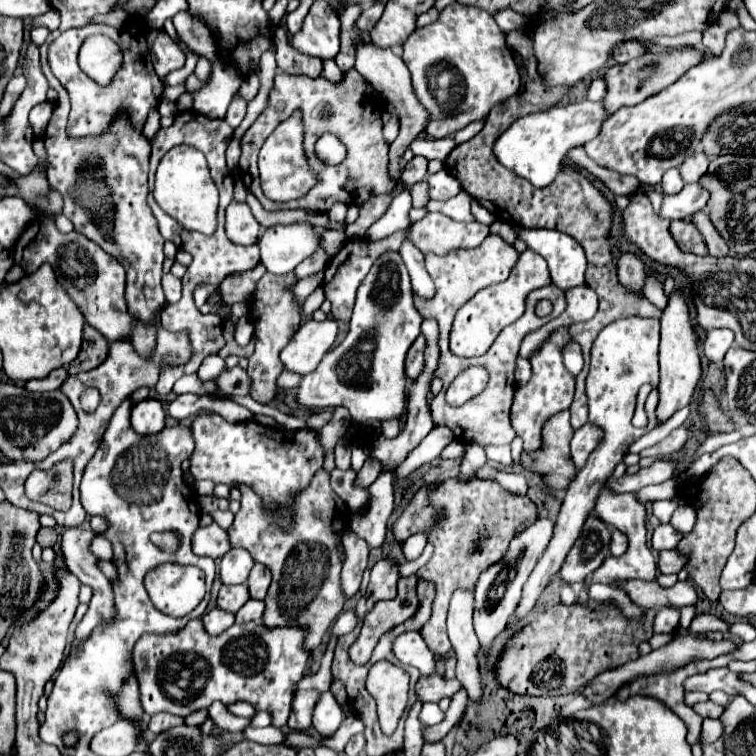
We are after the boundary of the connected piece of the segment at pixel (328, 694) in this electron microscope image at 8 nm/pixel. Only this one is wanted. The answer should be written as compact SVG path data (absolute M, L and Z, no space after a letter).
M328 689L328 691L320 693L318 705L314 707L314 713L312 713L312 727L322 737L330 737L340 727L342 721L344 721L344 711L338 705L332 691Z

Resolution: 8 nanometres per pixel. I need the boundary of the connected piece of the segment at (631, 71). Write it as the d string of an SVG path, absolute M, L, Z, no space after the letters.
M674 49L674 53L664 53L664 51L650 51L644 57L632 59L628 63L616 63L612 65L604 79L606 79L606 95L602 99L602 105L606 109L606 115L614 115L620 107L628 107L628 105L638 105L644 99L652 97L654 93L666 89L668 85L672 85L674 81L678 81L690 67L698 65L702 59L702 53L690 49L690 51L680 51Z

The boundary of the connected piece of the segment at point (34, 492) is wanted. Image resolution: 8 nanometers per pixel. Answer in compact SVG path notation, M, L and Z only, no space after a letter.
M60 461L50 469L34 469L26 481L26 495L54 509L68 509L72 505L72 469L70 461Z

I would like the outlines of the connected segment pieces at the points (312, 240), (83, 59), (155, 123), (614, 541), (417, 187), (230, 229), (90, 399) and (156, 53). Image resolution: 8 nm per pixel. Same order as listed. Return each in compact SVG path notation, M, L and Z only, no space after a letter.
M308 223L276 225L262 233L260 241L260 263L268 273L284 275L310 257L320 247L320 237Z
M106 35L86 37L78 53L80 69L98 85L110 85L122 59L122 49Z
M150 111L148 121L144 125L144 137L148 137L148 141L152 141L154 133L158 133L158 129L160 129L160 115L158 115L158 111Z
M612 529L612 539L610 539L610 553L612 557L620 557L628 547L628 541L626 541L626 535L618 529Z
M427 177L411 187L412 206L424 207L429 201Z
M232 201L226 209L226 233L234 243L252 245L258 241L260 223L254 219L248 203Z
M94 387L82 391L80 403L82 403L82 409L84 409L86 413L92 413L92 411L98 407L98 401L100 401L100 393L98 393Z
M154 29L148 35L148 45L150 45L150 57L154 63L154 71L160 77L160 81L164 81L168 73L184 67L186 57L182 49L166 33Z

